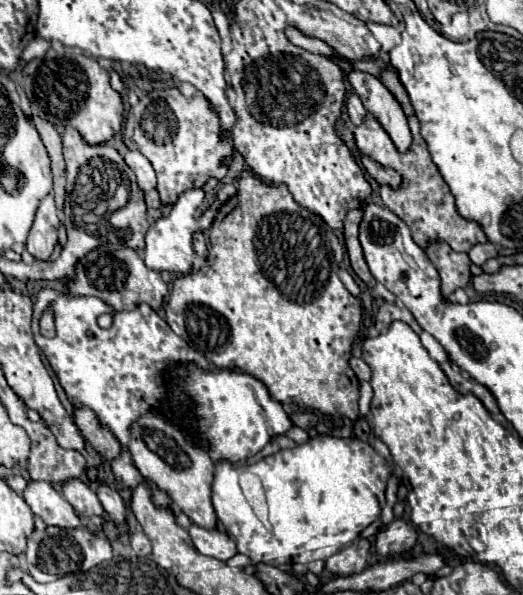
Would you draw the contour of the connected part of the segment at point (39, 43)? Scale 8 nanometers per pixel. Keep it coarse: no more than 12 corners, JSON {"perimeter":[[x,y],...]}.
{"perimeter":[[34,38],[22,54],[24,62],[42,58],[50,42]]}

